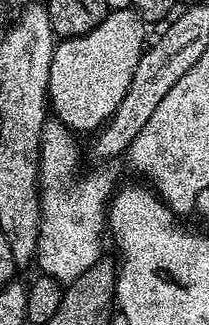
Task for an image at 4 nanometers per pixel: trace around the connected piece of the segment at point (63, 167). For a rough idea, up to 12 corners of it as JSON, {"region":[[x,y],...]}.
{"region":[[42,129],[41,273],[75,282],[103,257],[106,174],[74,182],[75,131]]}

